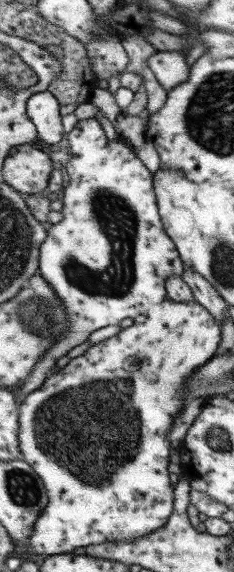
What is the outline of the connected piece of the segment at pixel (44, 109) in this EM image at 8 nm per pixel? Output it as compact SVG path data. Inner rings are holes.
M49 91L34 94L30 98L28 113L42 141L58 144L68 133L62 126L61 104Z

